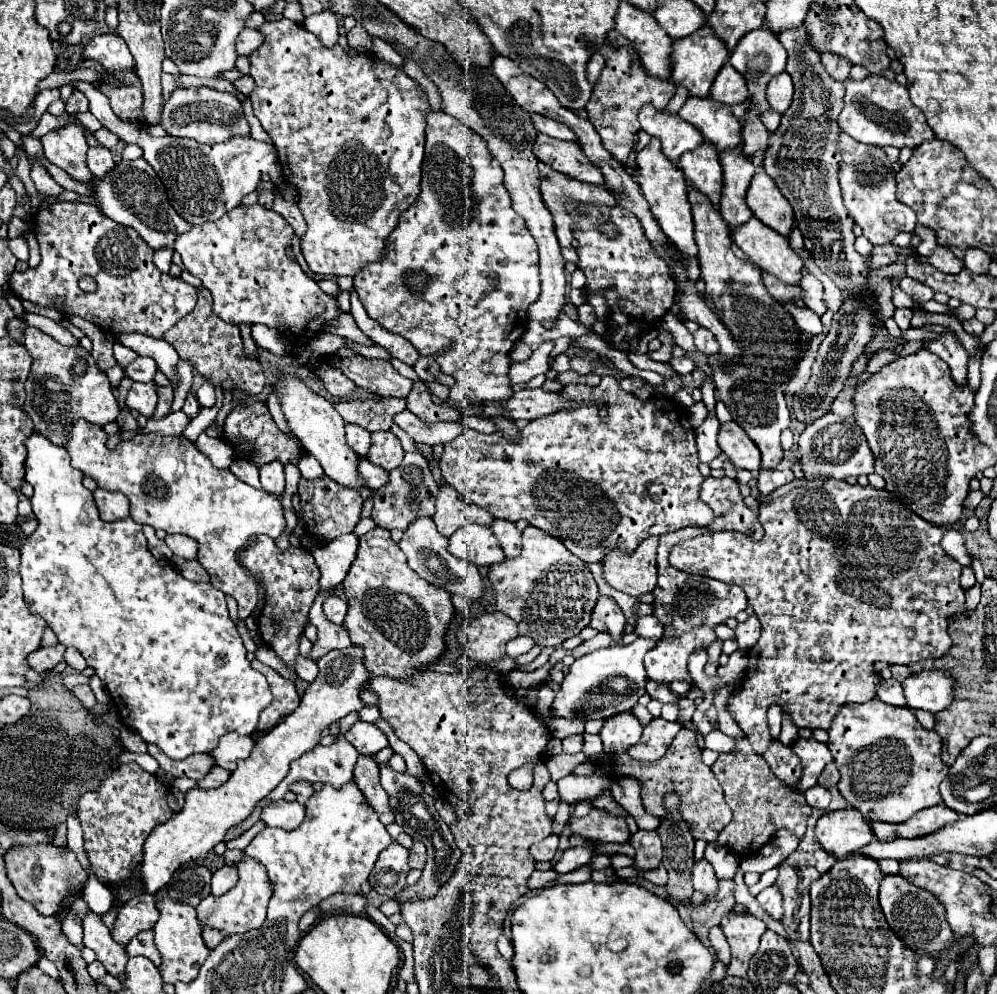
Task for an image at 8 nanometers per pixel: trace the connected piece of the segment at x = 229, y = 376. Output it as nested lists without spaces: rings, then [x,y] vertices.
[[[202,285],[197,291],[199,299],[195,309],[189,315],[185,315],[179,323],[175,323],[175,327],[171,327],[167,335],[163,335],[163,339],[179,351],[181,359],[189,359],[195,365],[195,369],[215,385],[223,383],[223,389],[239,389],[247,395],[259,395],[265,387],[265,375],[261,365],[257,363],[257,357],[247,357],[243,353],[239,327],[223,323],[223,319],[219,319],[211,311],[211,293]]]

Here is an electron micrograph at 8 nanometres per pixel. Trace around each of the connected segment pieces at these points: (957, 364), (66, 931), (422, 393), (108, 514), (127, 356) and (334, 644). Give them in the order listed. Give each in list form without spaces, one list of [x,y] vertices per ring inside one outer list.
[[[953,331],[937,333],[935,339],[923,341],[923,349],[945,359],[945,363],[951,367],[951,377],[955,379],[955,383],[963,385],[967,381],[967,359],[969,359],[969,355]]]
[[[71,913],[65,915],[63,919],[63,935],[69,939],[69,943],[73,943],[75,947],[83,949],[83,928],[81,919],[75,919]]]
[[[415,381],[411,395],[407,395],[407,409],[411,413],[415,413],[417,417],[421,417],[427,423],[435,423],[435,421],[455,421],[462,423],[463,418],[459,411],[447,407],[447,405],[435,405],[433,403],[433,395],[427,387],[427,383],[423,381]]]
[[[97,489],[93,493],[93,497],[95,497],[97,509],[99,509],[99,515],[103,521],[111,523],[111,521],[119,521],[119,519],[129,517],[129,503],[127,503],[125,495],[111,493],[105,489]]]
[[[115,341],[113,351],[115,351],[115,359],[117,359],[117,363],[123,367],[123,371],[125,371],[125,367],[127,367],[127,363],[131,363],[131,359],[135,359],[135,357],[137,357],[137,353],[135,353],[133,349],[129,349],[129,347],[121,345],[119,341]]]
[[[334,589],[319,592],[315,598],[315,603],[309,611],[309,619],[311,623],[317,627],[317,639],[313,647],[331,647],[331,649],[343,649],[351,645],[351,639],[347,635],[347,629],[341,625],[331,623],[329,619],[325,619],[323,615],[323,603]]]

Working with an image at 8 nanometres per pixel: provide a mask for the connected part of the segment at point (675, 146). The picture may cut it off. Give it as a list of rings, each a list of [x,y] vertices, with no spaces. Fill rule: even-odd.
[[[645,105],[639,113],[639,123],[645,133],[661,141],[663,153],[669,161],[677,163],[685,151],[693,151],[703,145],[703,135],[689,123],[667,111],[657,111],[653,105]]]

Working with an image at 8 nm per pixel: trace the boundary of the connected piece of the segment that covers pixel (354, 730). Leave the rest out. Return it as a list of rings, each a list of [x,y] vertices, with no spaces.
[[[357,721],[345,733],[345,739],[363,755],[375,755],[387,745],[387,737],[383,735],[383,731],[379,731],[373,723],[365,723],[365,721]]]

